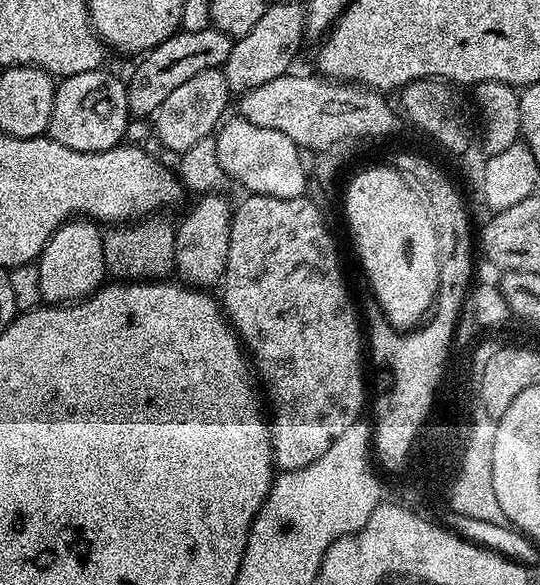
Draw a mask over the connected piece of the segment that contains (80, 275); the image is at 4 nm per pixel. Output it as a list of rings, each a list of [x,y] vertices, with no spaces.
[[[82,216],[64,222],[59,227],[59,231],[47,241],[47,247],[37,259],[40,270],[40,296],[44,303],[74,304],[90,298],[104,285],[108,273],[103,236],[104,231],[94,221]]]

